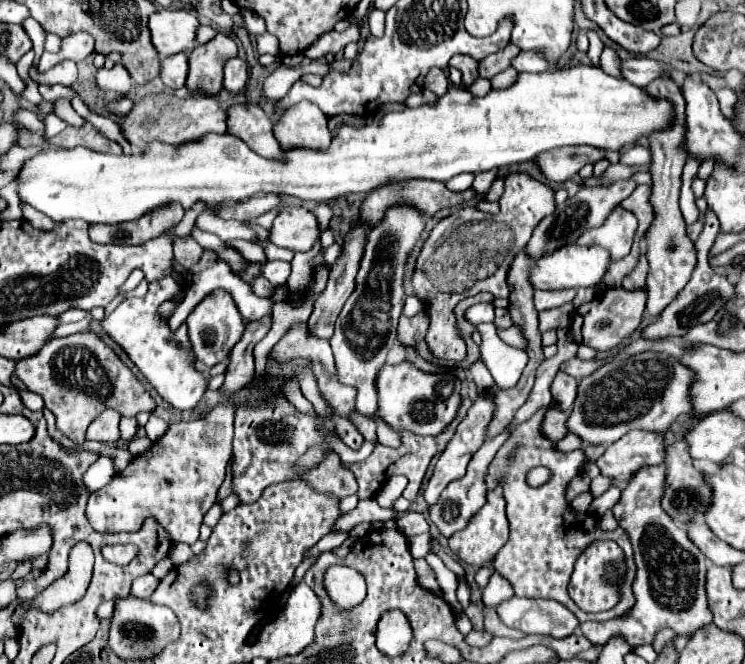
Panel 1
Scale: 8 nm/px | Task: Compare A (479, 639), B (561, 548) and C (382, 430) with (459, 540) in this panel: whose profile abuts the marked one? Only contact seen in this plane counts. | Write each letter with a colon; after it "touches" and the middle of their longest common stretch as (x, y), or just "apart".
A: apart
B: touches (508, 523)
C: apart

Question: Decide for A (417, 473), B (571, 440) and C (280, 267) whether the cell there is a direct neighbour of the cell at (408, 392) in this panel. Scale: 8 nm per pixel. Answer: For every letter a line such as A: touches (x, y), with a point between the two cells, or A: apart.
A: touches (427, 436)
B: apart
C: apart

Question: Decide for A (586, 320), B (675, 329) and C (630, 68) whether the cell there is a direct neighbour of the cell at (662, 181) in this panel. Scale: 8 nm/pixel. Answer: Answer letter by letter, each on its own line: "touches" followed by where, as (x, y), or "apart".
A: touches (646, 299)
B: touches (687, 281)
C: touches (658, 76)

